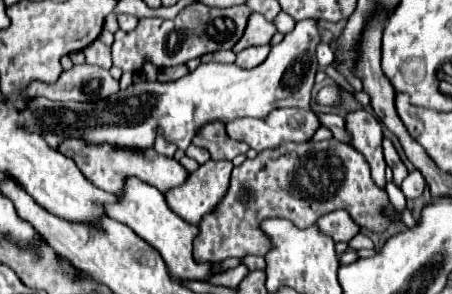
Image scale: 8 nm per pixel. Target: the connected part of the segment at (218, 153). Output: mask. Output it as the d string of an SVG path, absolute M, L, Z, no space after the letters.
M206 124L206 128L202 128L198 136L194 136L192 144L206 148L212 160L234 160L238 154L248 152L248 146L244 142L236 142L226 136L224 124Z

